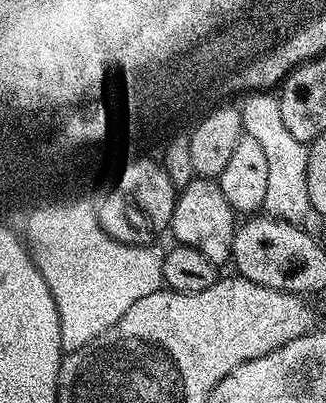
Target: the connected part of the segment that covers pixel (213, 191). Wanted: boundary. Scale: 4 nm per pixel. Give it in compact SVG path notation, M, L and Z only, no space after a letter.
M194 177L186 186L180 187L173 204L171 227L178 243L203 252L211 264L224 267L233 257L233 231L235 229L235 212L223 196L220 181L211 178Z

